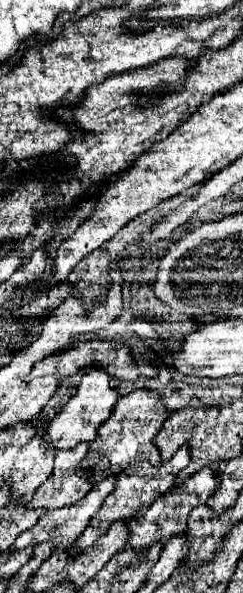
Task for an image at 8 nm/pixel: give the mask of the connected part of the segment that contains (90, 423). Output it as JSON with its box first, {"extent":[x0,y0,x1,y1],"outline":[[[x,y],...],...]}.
{"extent":[45,367,119,449],"outline":[[[97,367],[87,369],[87,373],[83,375],[77,387],[77,393],[69,399],[67,405],[63,405],[63,409],[55,415],[55,419],[51,419],[45,441],[55,449],[71,449],[79,441],[93,441],[97,435],[97,427],[111,415],[115,403],[119,401],[119,389],[111,387],[109,385],[111,381],[113,377],[109,377],[105,369],[97,369]]]}

